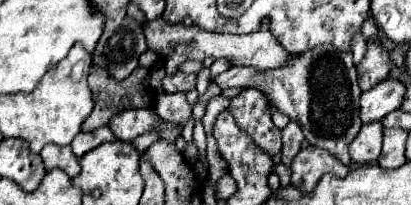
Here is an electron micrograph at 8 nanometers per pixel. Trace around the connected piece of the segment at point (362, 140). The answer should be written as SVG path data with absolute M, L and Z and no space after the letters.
M380 122L364 124L350 144L350 156L358 164L374 164L380 156L384 126Z

